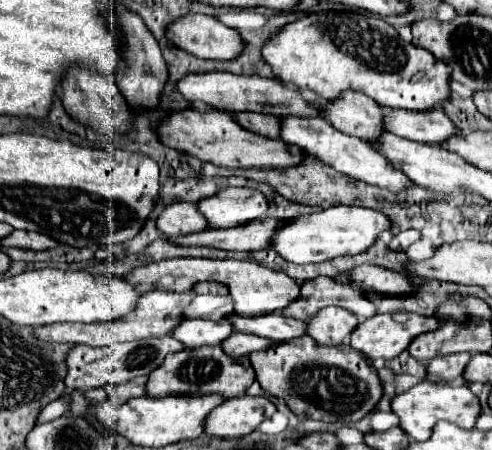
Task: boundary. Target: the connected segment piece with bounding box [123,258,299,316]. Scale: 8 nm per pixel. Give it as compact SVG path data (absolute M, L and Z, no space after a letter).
M171 258L153 262L147 266L139 266L137 270L131 270L131 274L125 274L127 282L135 282L135 286L151 286L157 290L169 290L169 292L187 292L193 290L197 282L219 282L229 288L229 294L235 302L235 312L245 316L265 314L273 310L281 310L287 304L295 302L299 298L299 286L293 278L289 278L285 272L271 270L267 266L247 262L247 260L207 260L207 258Z

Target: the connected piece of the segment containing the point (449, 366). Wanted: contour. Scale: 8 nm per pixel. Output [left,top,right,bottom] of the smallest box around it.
[425,352,471,382]

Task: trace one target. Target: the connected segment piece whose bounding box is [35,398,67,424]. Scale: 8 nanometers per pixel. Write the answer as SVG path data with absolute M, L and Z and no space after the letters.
M63 398L53 400L53 402L49 402L49 404L47 404L47 406L39 412L39 416L37 416L35 424L45 424L45 422L51 422L51 420L55 420L55 418L63 416L65 412L67 412L67 402L65 402Z

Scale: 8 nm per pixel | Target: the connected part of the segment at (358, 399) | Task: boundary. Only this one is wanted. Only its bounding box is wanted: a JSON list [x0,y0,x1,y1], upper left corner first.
[249,336,383,422]

